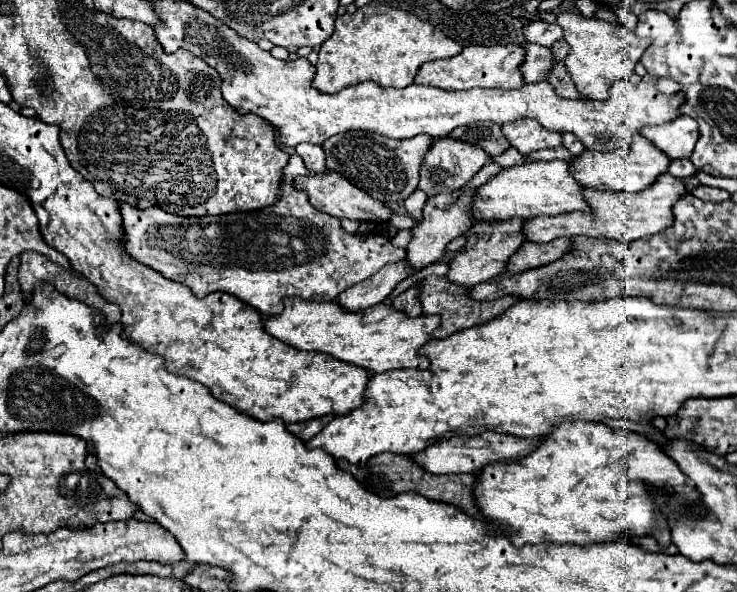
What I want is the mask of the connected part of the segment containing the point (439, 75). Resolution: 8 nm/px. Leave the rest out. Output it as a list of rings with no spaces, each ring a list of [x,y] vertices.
[[[518,44],[506,46],[466,46],[460,54],[444,60],[432,60],[424,64],[414,82],[424,86],[436,86],[442,90],[468,90],[468,88],[518,88],[524,84],[518,70],[524,58],[524,50]]]

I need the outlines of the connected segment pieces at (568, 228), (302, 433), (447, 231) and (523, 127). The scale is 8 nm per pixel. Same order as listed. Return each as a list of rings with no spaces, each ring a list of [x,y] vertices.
[[[662,174],[656,178],[654,184],[640,192],[602,192],[602,190],[590,190],[584,188],[582,196],[592,208],[592,212],[566,212],[554,218],[532,218],[524,222],[522,234],[528,242],[550,242],[560,236],[602,236],[602,238],[616,238],[620,242],[634,242],[642,236],[656,234],[664,228],[668,228],[674,220],[672,206],[674,202],[684,194],[684,184],[670,176]]]
[[[322,416],[322,418],[314,418],[314,420],[308,420],[308,422],[298,422],[298,424],[288,424],[288,430],[298,436],[300,440],[308,442],[310,438],[314,438],[318,432],[322,432],[322,428],[332,420],[332,416]]]
[[[456,190],[454,194],[438,194],[434,198],[428,198],[428,202],[424,204],[424,220],[422,220],[420,226],[412,228],[412,242],[406,248],[406,264],[410,266],[412,274],[416,274],[418,270],[436,262],[444,254],[446,244],[452,238],[462,236],[472,226],[470,216],[468,216],[472,194],[474,194],[472,190],[466,192],[466,194]]]
[[[518,118],[514,122],[508,122],[502,126],[502,132],[510,140],[510,144],[524,156],[536,150],[562,146],[562,132],[546,130],[540,122],[534,122],[530,118]]]

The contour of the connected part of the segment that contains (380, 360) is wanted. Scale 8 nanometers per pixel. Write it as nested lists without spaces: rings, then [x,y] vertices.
[[[286,298],[284,312],[274,318],[266,318],[266,332],[284,344],[306,350],[324,352],[336,360],[366,368],[370,372],[388,372],[398,368],[428,370],[428,356],[420,354],[420,348],[430,342],[432,332],[440,326],[438,314],[422,314],[410,318],[406,312],[392,308],[388,302],[380,302],[366,312],[346,312],[336,302],[312,302],[304,298]]]

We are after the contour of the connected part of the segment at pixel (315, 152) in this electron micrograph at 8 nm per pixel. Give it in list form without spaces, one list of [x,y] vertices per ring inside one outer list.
[[[300,144],[296,146],[298,156],[304,160],[306,168],[310,172],[324,172],[326,164],[324,164],[324,152],[322,146],[312,146],[312,144]]]

